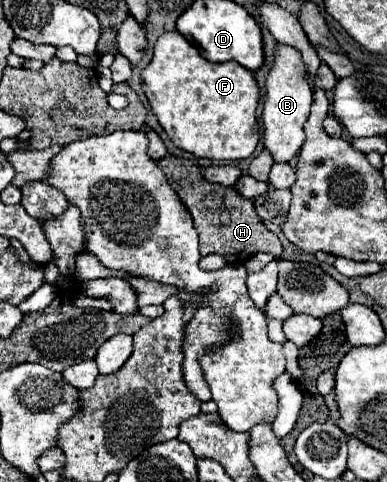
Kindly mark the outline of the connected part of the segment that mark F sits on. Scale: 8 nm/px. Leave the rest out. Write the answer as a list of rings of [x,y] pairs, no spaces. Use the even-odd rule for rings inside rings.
[[[170,32],[156,40],[154,58],[148,64],[148,68],[142,70],[142,84],[154,116],[178,148],[198,158],[210,160],[244,160],[250,158],[256,150],[260,140],[260,130],[256,122],[260,88],[256,84],[254,74],[242,68],[238,62],[208,62],[206,58],[202,58],[198,48],[192,46],[184,36],[180,36],[178,32]]]

